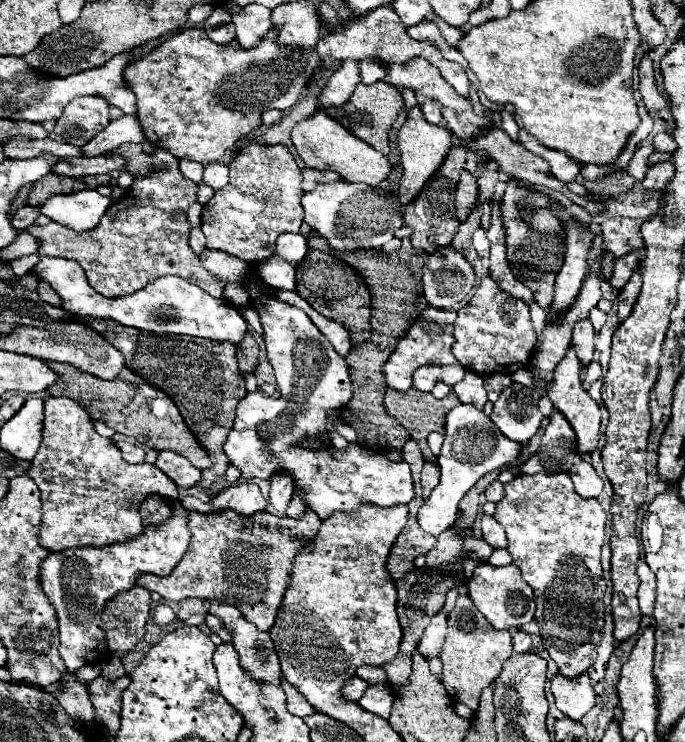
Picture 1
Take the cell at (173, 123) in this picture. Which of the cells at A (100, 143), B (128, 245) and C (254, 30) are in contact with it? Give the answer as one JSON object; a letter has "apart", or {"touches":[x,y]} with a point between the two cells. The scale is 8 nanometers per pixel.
{"A":{"touches":[141,126]},"B":{"touches":[169,151]},"C":{"touches":[252,47]}}

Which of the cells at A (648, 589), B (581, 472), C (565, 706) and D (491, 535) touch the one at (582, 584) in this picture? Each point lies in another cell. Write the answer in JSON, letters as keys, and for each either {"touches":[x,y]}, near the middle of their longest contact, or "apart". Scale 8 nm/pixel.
{"A":"apart","B":{"touches":[577,491]},"C":{"touches":[571,677]},"D":{"touches":[504,530]}}

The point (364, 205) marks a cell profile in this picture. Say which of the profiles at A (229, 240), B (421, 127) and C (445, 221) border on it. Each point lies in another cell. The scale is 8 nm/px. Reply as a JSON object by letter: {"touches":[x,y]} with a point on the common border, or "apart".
{"A":{"touches":[302,209]},"B":{"touches":[398,199]},"C":{"touches":[401,216]}}

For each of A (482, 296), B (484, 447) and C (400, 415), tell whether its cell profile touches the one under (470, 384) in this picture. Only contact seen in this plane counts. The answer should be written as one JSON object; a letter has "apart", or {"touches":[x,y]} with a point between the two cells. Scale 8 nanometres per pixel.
{"A":{"touches":[475,371]},"B":{"touches":[472,405]},"C":{"touches":[456,396]}}

